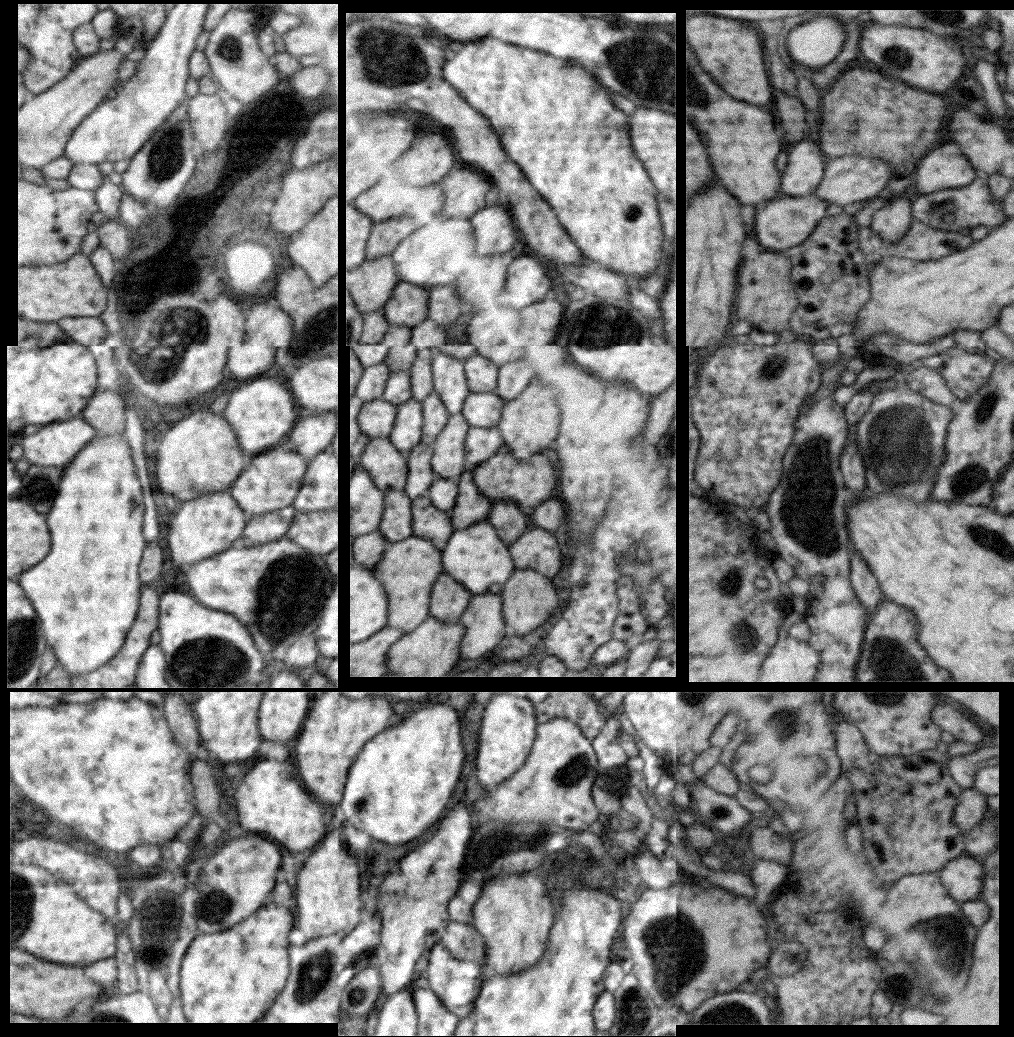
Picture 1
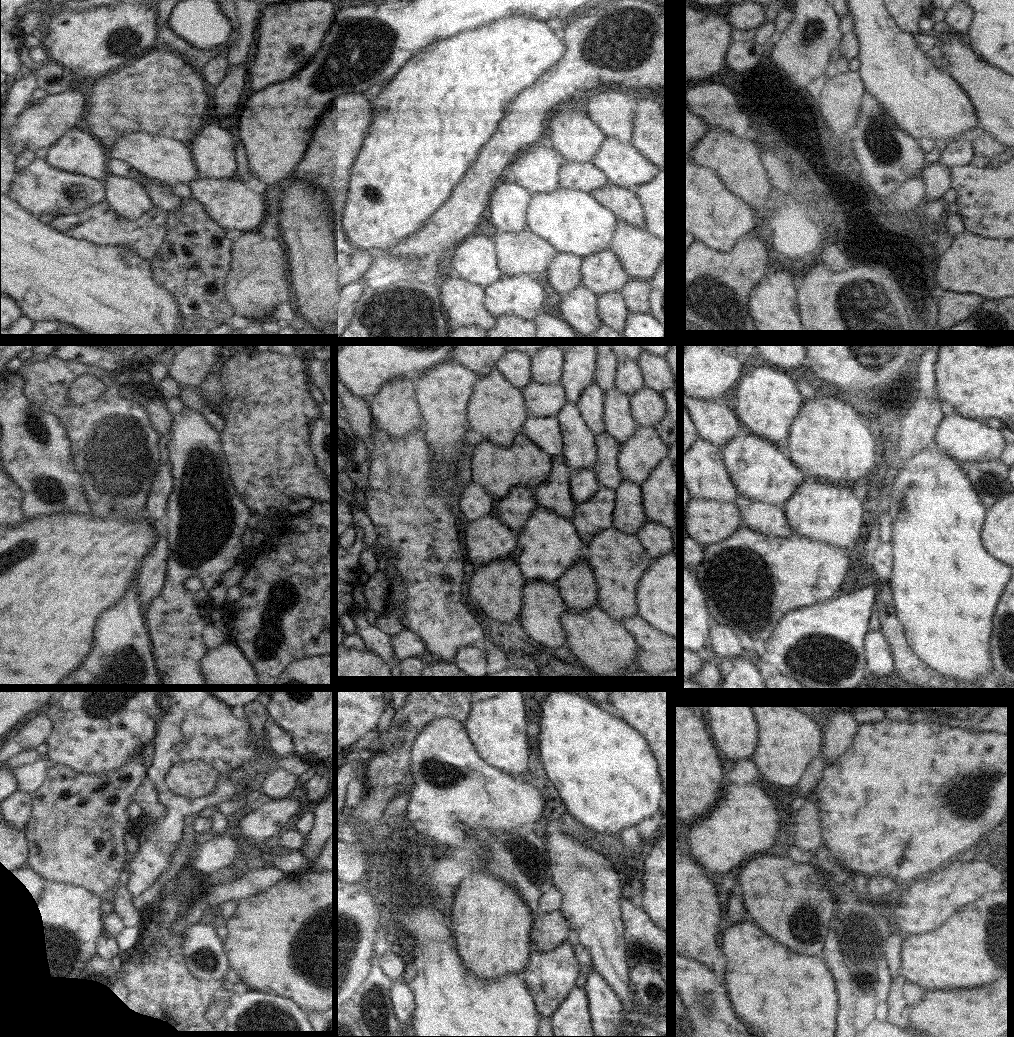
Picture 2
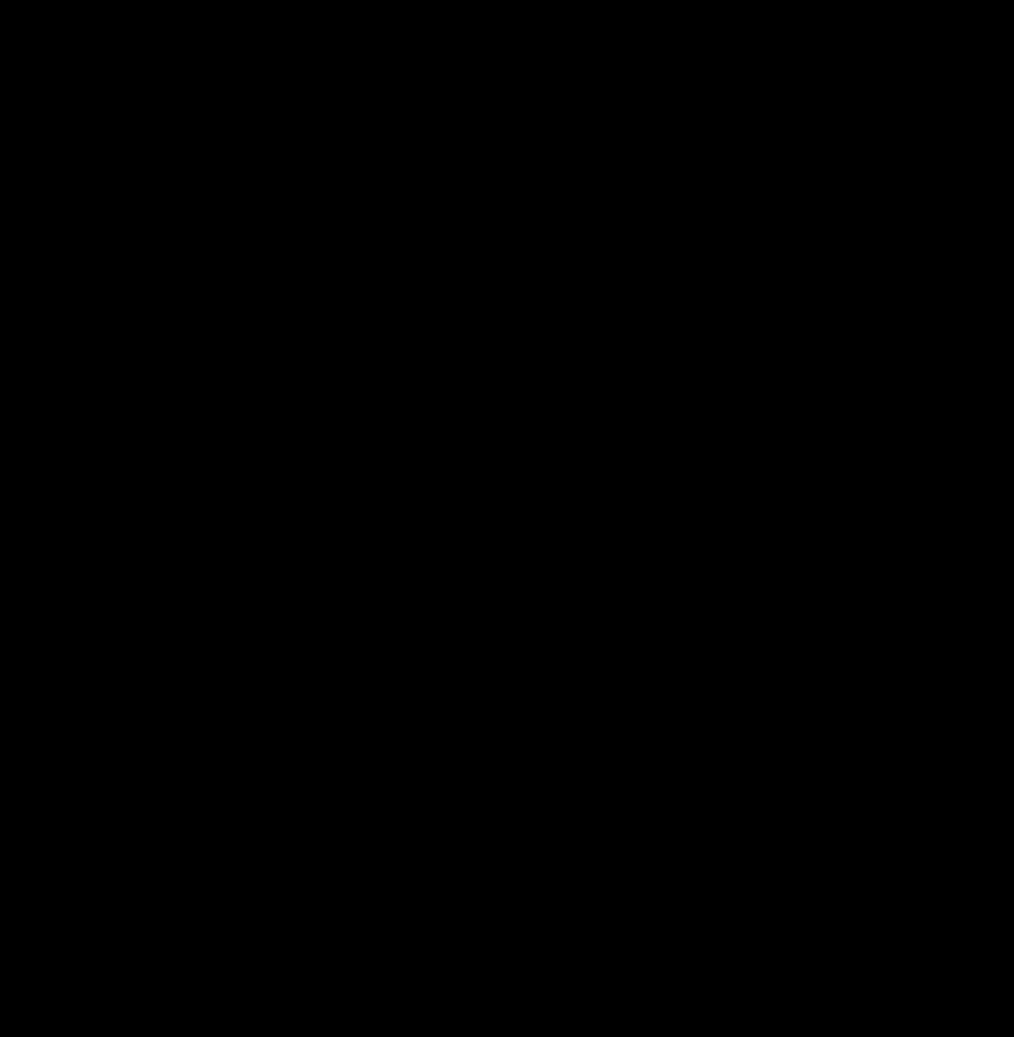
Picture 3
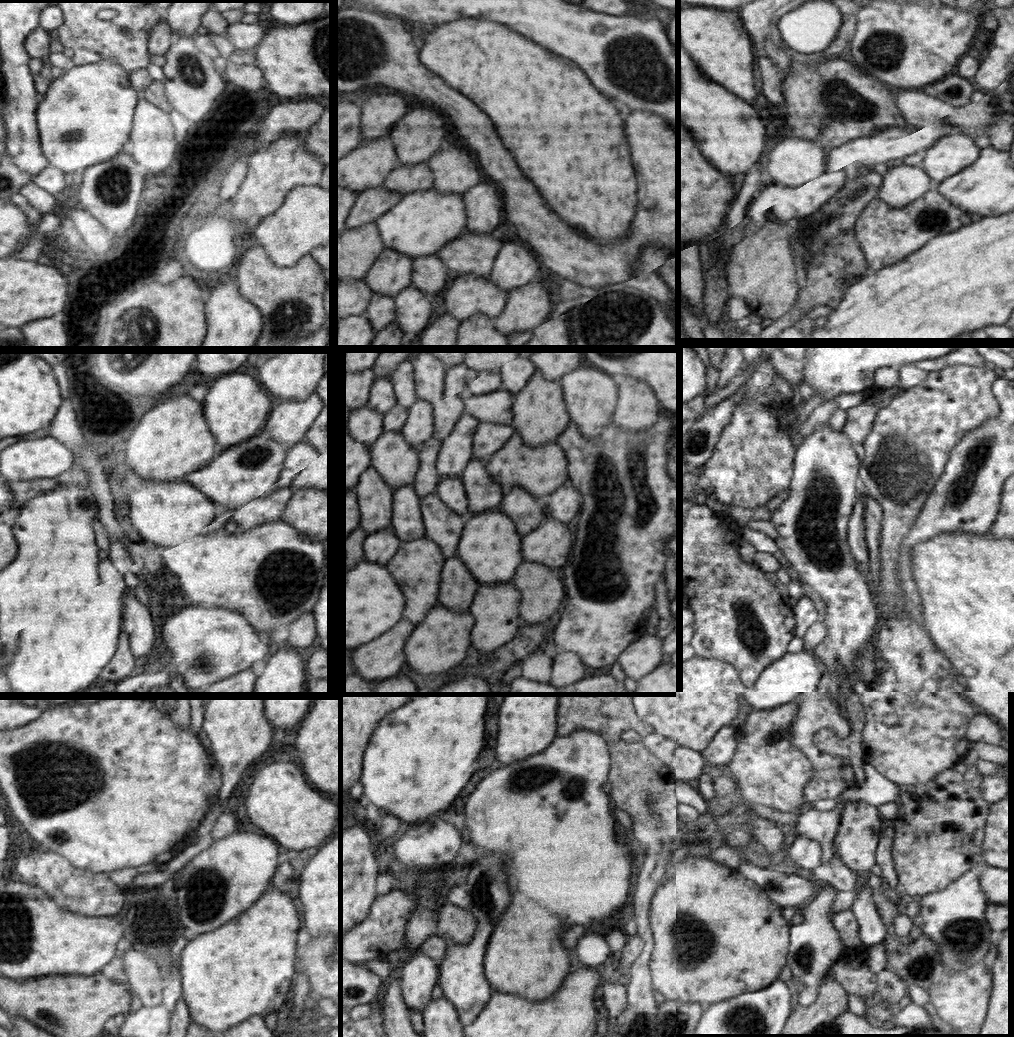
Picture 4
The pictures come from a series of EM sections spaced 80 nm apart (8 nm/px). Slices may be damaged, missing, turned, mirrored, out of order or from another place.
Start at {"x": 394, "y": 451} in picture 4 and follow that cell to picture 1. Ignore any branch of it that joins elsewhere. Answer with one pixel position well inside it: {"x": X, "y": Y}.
{"x": 388, "y": 465}

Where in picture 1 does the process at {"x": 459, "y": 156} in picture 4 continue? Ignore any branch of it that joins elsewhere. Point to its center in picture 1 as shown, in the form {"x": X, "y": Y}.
{"x": 466, "y": 193}

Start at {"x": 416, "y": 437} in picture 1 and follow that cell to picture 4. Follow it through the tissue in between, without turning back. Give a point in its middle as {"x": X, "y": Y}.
{"x": 418, "y": 430}

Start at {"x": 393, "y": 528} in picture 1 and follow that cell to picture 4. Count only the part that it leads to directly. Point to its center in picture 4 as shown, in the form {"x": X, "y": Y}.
{"x": 407, "y": 523}

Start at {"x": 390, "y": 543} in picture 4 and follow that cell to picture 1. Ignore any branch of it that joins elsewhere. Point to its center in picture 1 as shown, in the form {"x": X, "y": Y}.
{"x": 369, "y": 550}

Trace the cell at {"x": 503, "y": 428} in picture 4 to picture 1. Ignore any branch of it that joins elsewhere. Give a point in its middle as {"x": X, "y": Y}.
{"x": 483, "y": 443}

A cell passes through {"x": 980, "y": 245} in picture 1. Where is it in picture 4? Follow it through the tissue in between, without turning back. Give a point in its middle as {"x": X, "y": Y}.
{"x": 968, "y": 279}

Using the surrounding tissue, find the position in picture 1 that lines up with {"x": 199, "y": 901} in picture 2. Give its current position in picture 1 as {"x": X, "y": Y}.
{"x": 796, "y": 900}

